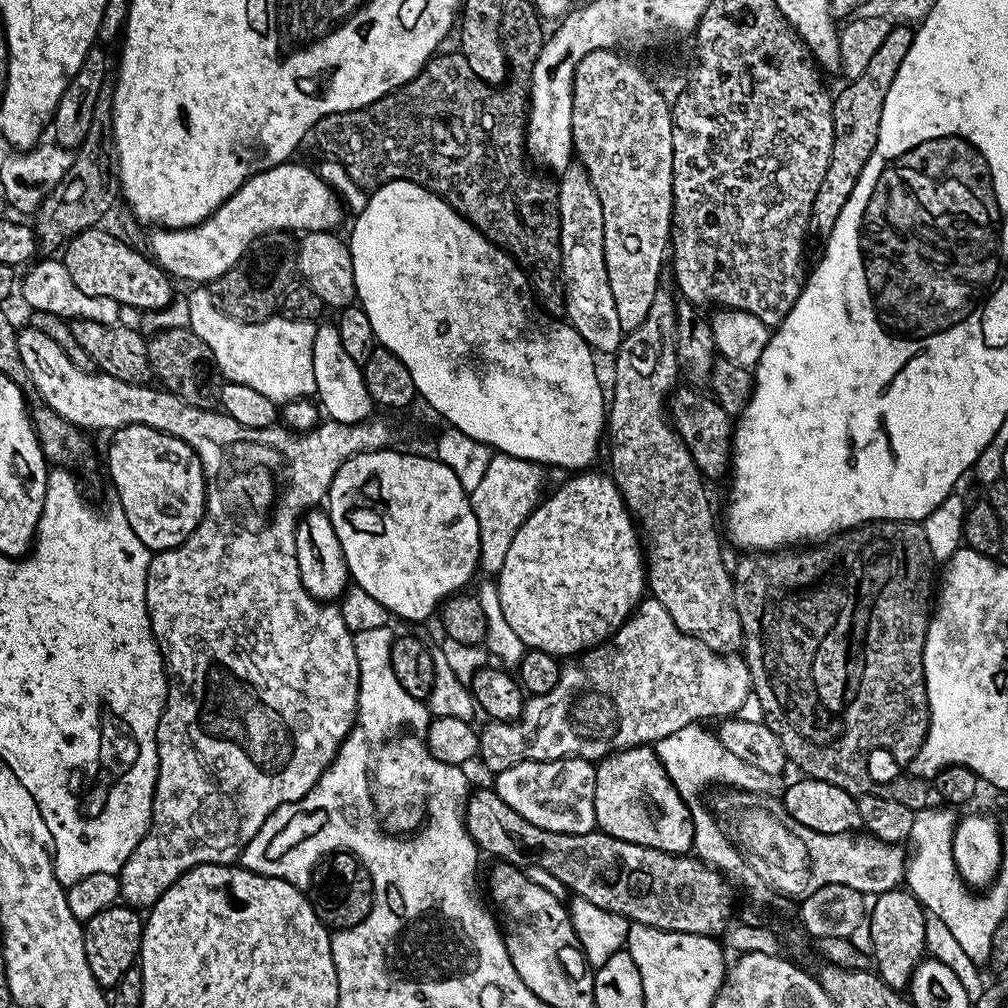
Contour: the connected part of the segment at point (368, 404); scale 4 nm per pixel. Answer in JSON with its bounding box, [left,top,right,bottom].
[312,323,374,424]

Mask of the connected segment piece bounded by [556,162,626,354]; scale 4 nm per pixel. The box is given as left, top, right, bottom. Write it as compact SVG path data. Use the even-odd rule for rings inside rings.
M576 162L569 164L566 171L559 177L556 197L558 198L556 213L560 219L560 279L564 293L563 315L567 323L571 324L574 330L578 330L578 334L582 334L589 349L597 353L615 354L620 349L626 333L618 322L618 309L614 306L614 294L610 294L610 280L606 278L602 204L598 202L598 194L590 182L587 170L581 168Z

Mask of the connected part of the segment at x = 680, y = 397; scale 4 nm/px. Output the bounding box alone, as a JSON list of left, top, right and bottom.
[666,386,734,481]

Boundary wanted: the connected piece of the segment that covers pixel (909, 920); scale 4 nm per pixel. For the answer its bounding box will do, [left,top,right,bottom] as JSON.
[866,886,926,990]

